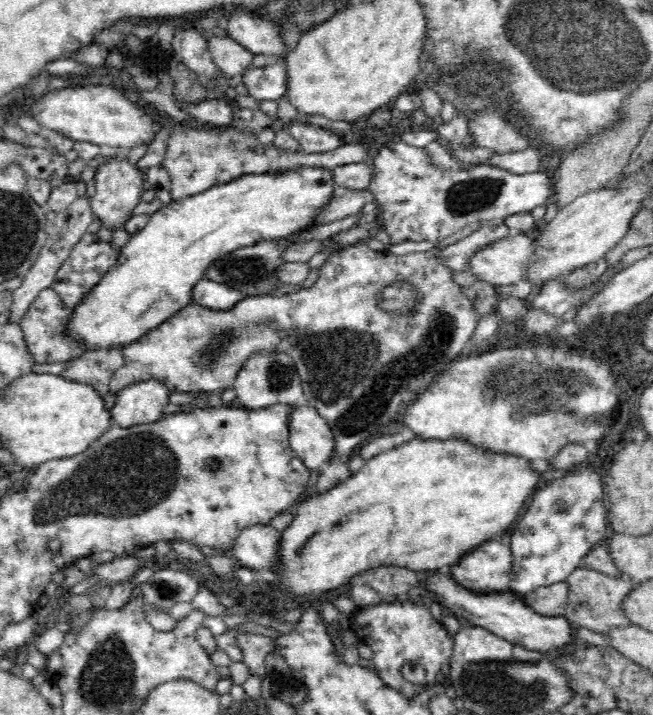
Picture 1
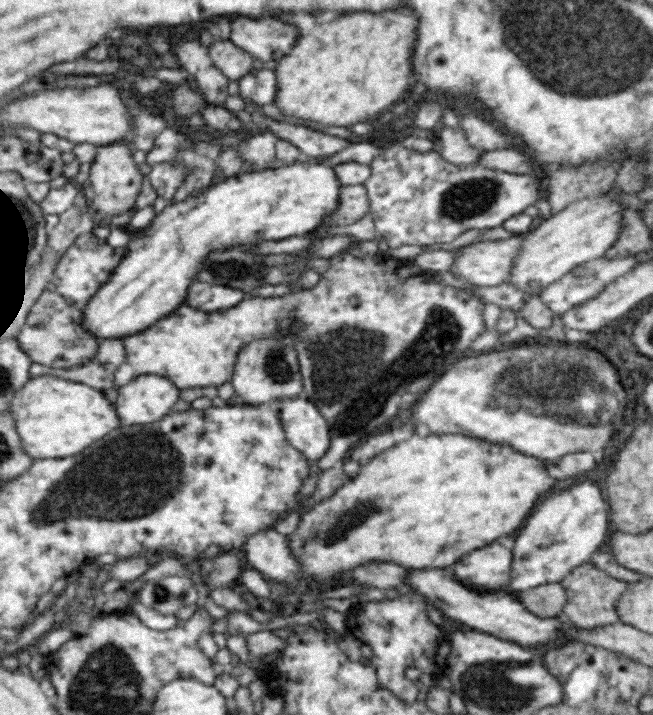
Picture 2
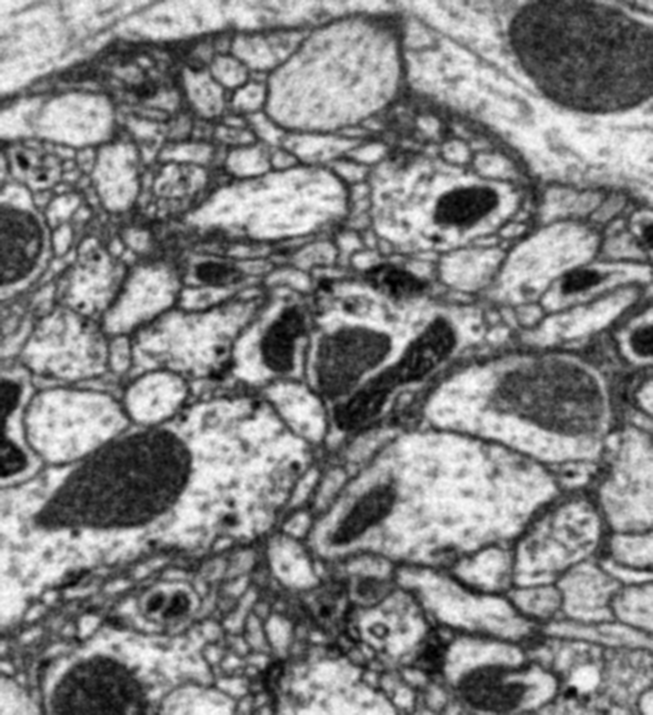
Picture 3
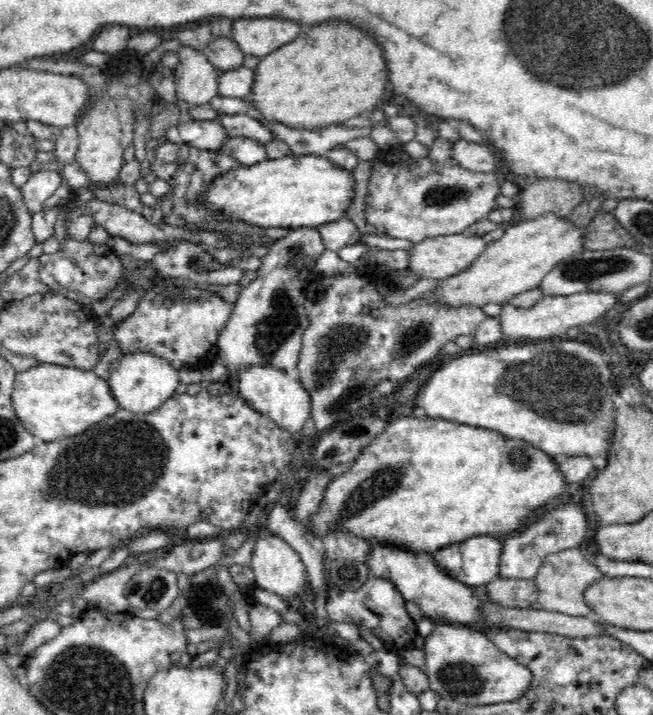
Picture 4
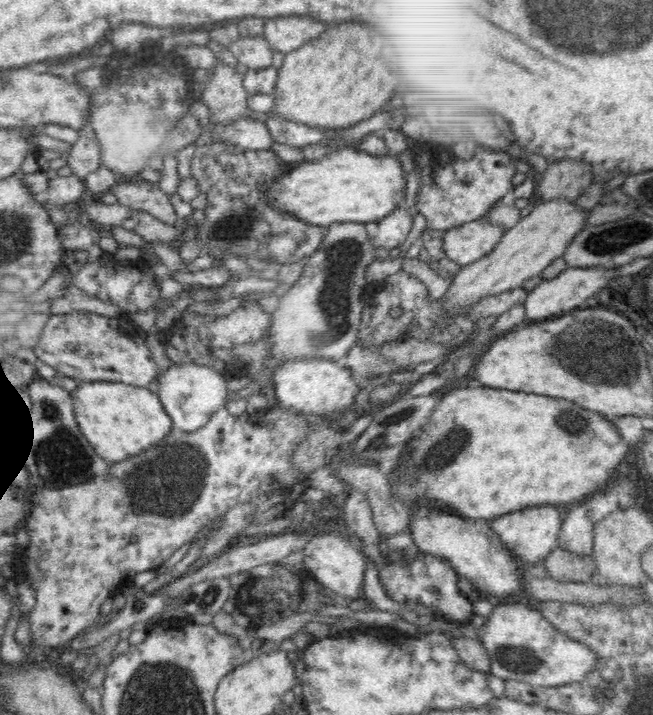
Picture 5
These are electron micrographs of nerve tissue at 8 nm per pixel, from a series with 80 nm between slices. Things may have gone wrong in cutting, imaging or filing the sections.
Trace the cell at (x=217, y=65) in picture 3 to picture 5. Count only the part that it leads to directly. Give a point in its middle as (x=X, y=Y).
(x=256, y=53)

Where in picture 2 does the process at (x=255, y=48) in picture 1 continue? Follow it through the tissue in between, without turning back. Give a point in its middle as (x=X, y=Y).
(x=263, y=39)

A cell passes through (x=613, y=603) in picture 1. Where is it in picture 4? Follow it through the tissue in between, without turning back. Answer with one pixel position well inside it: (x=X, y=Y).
(x=563, y=577)

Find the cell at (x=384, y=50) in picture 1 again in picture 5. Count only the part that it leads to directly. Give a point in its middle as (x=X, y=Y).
(x=351, y=72)

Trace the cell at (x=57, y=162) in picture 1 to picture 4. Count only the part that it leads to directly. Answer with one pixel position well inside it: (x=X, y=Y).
(x=16, y=152)

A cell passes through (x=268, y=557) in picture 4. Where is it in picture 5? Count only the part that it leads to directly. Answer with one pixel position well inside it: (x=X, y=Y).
(x=340, y=567)

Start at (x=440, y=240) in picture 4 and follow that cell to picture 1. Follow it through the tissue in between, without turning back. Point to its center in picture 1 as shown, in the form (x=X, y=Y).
(x=504, y=263)

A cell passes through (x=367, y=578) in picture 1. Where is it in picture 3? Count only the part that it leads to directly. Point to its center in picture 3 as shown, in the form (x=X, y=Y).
(x=368, y=565)

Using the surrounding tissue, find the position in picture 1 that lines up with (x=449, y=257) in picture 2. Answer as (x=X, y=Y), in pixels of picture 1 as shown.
(x=449, y=257)

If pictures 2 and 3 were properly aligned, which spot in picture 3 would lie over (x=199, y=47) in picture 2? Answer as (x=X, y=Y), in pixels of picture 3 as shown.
(x=198, y=56)

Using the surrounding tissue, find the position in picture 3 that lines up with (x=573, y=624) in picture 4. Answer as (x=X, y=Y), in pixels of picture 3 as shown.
(x=594, y=629)

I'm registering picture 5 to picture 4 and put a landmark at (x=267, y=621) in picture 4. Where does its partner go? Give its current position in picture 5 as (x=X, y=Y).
(x=321, y=611)

